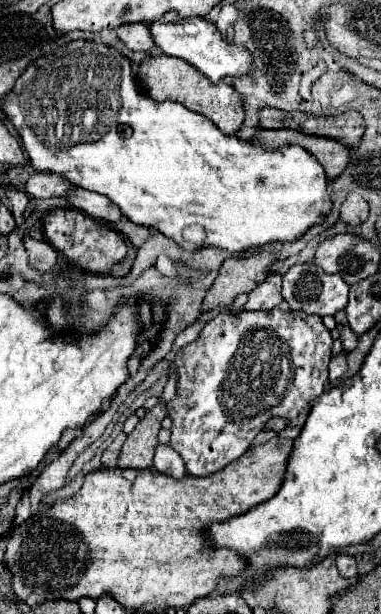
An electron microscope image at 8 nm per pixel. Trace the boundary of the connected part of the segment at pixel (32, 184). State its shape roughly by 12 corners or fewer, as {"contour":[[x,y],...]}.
{"contour":[[37,173],[25,191],[37,199],[65,197],[69,181],[51,173]]}

